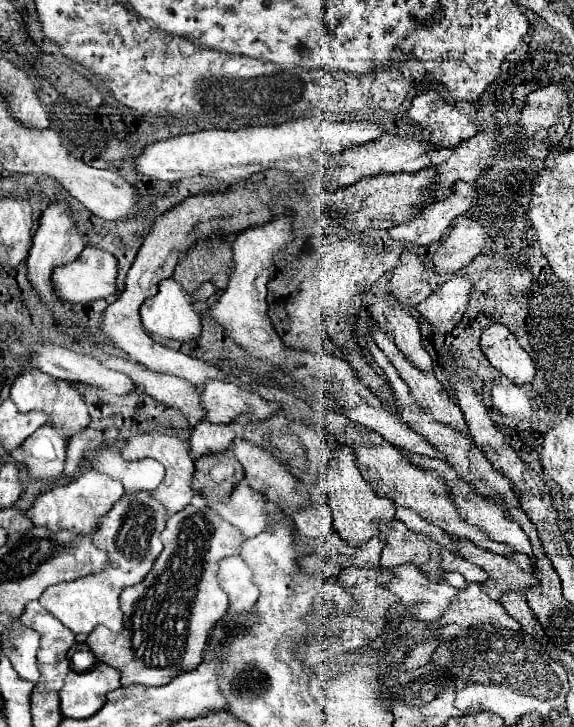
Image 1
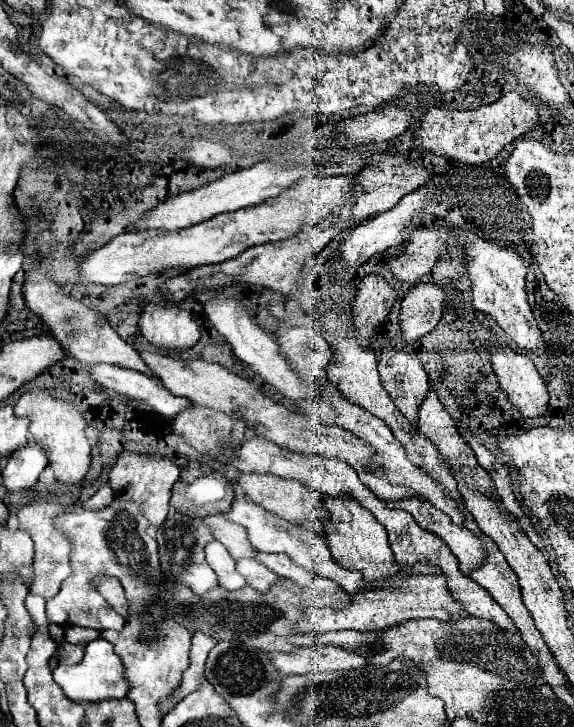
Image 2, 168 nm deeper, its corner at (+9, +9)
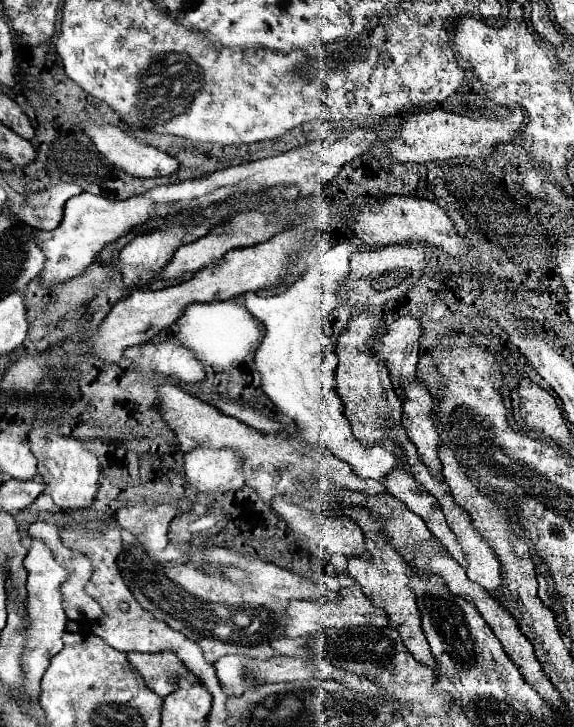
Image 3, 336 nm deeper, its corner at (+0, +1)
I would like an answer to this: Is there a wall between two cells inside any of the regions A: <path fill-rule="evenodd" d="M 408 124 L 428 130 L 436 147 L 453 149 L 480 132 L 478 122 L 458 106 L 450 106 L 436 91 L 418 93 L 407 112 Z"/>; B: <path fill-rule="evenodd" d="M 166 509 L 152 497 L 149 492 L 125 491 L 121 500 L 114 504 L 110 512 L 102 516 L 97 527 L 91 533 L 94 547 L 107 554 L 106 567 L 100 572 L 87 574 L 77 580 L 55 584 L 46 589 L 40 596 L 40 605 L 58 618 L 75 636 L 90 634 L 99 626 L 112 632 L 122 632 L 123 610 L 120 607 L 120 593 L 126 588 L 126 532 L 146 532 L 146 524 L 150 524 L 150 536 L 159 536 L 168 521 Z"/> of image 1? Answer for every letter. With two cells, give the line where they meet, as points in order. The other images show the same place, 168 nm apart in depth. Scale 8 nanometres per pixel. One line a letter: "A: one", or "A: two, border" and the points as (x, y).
A: one
B: one

